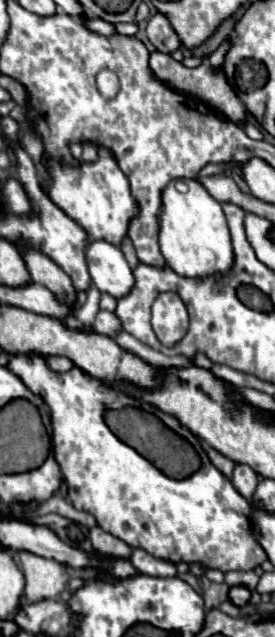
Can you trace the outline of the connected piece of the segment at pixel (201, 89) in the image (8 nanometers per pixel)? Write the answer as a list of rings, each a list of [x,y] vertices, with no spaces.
[[[158,50],[150,54],[149,66],[152,68],[152,72],[156,74],[156,78],[164,80],[170,88],[200,98],[202,102],[206,102],[208,106],[212,106],[216,112],[224,114],[230,122],[234,122],[234,124],[238,124],[240,128],[244,128],[244,124],[246,124],[246,108],[244,108],[244,104],[236,98],[236,94],[234,94],[234,90],[230,88],[230,84],[226,82],[224,72],[214,72],[208,62],[204,62],[204,64],[198,66],[198,68],[186,68],[182,62],[176,62],[170,54],[162,54],[162,52],[158,52]]]

